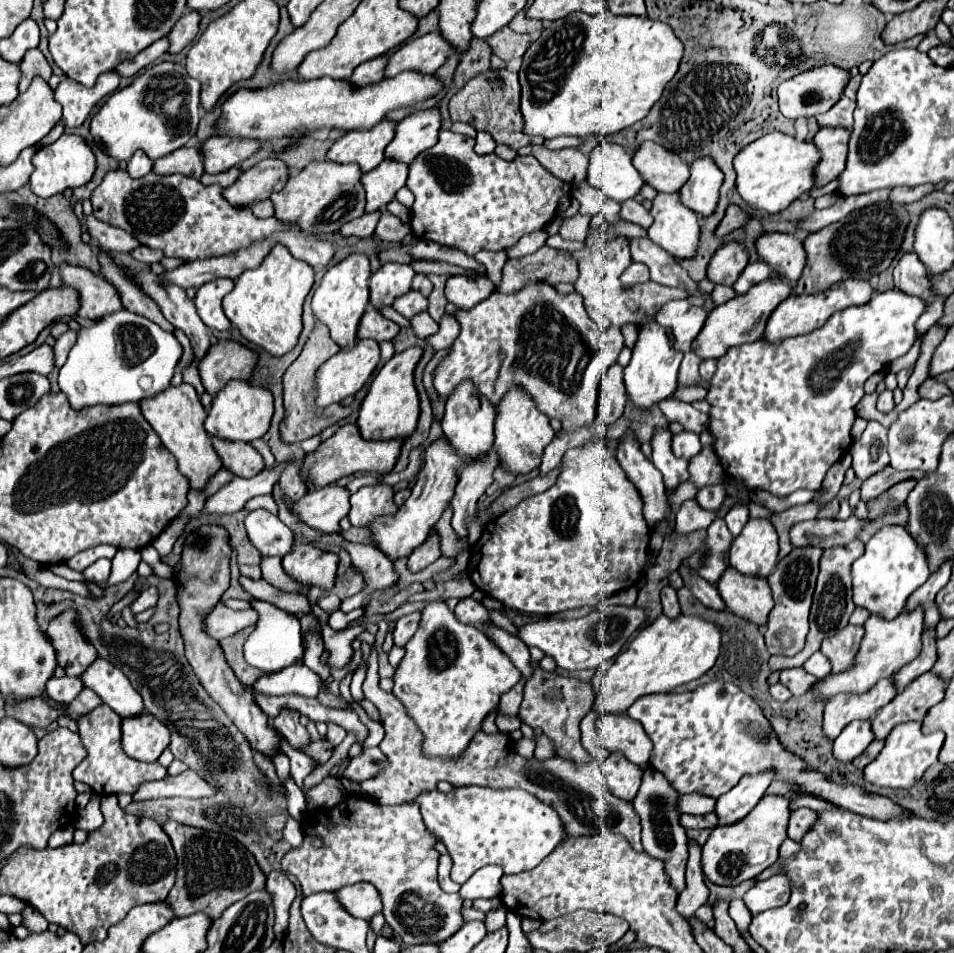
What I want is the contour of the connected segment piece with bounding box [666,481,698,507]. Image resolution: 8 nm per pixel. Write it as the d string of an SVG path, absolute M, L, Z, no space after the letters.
M690 481L681 483L674 491L667 492L667 499L670 505L679 507L683 502L695 498L698 488Z

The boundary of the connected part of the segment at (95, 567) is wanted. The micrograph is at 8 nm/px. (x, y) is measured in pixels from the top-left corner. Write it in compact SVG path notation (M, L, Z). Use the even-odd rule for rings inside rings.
M98 559L96 563L92 563L90 567L84 569L84 575L88 581L92 583L102 583L108 579L110 575L110 559Z

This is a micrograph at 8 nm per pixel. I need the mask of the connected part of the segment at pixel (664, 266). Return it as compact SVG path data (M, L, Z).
M628 237L632 261L644 263L650 269L650 279L668 287L696 287L696 281L688 279L688 273L680 267L672 255L656 247L648 237Z

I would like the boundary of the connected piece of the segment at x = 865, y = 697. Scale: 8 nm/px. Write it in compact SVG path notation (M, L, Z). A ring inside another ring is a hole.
M886 677L866 693L840 693L832 697L824 709L824 733L836 739L852 719L872 719L872 715L890 703L896 693L894 679Z

